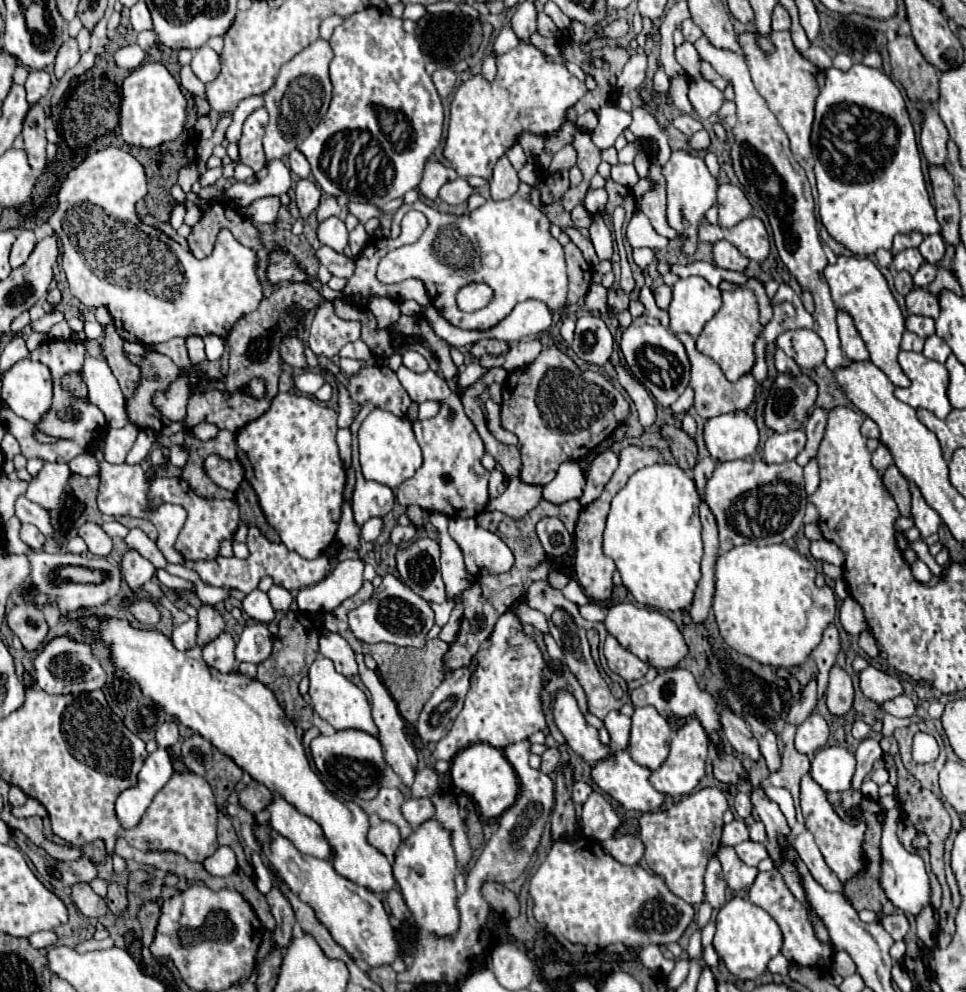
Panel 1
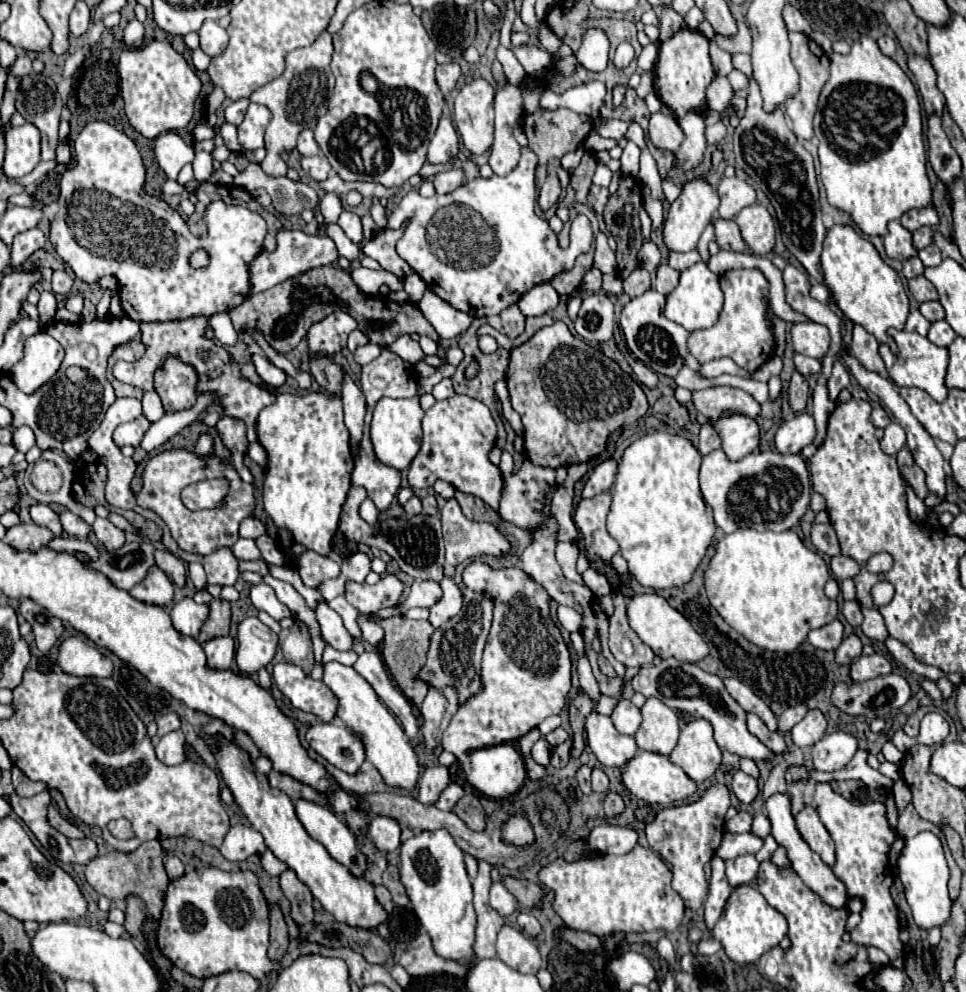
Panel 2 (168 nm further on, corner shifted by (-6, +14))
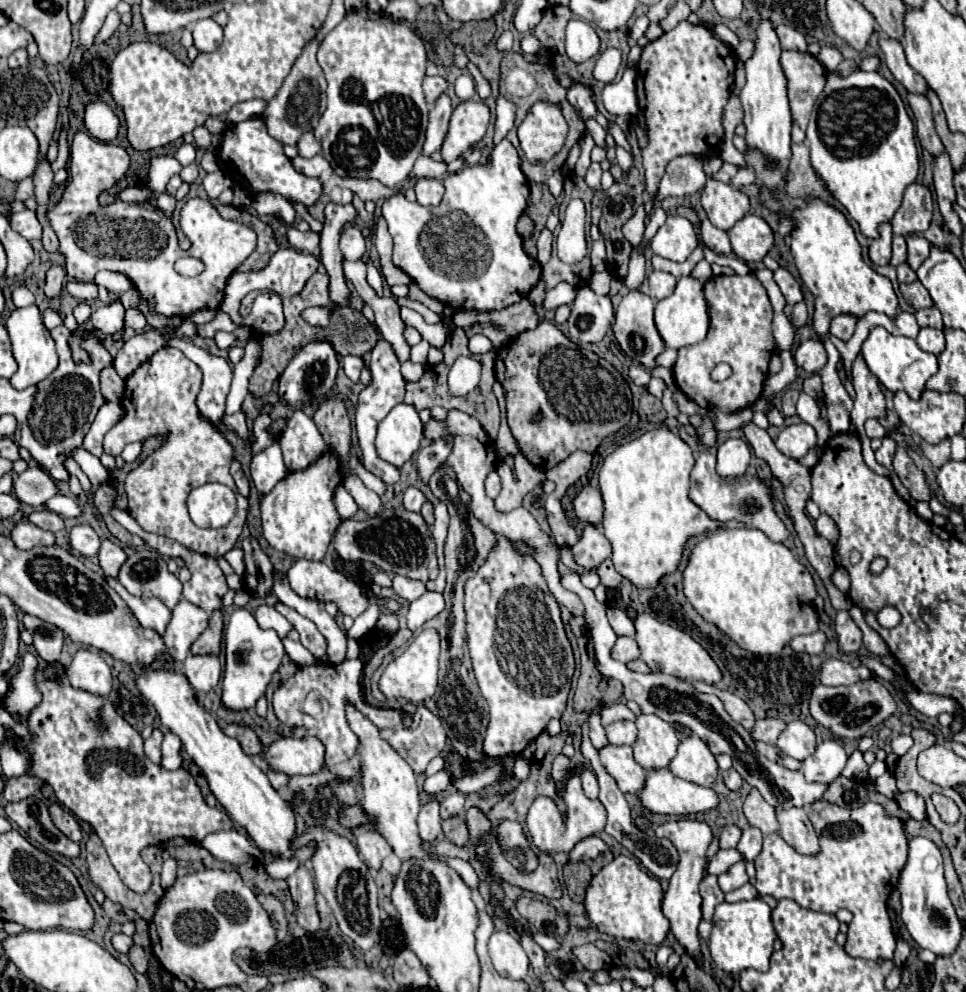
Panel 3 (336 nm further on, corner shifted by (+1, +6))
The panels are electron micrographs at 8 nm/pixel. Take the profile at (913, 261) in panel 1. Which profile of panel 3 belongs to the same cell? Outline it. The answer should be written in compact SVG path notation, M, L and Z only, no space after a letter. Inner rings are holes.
M880 224L878 228L880 236L876 240L872 240L870 244L870 260L876 266L886 266L890 262L890 254L892 254L892 226L890 224Z

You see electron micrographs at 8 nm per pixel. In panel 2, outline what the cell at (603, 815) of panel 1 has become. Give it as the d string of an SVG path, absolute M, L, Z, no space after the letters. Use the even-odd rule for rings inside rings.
M601 768L593 770L593 792L597 794L607 794L609 790L609 778L605 776L605 772Z

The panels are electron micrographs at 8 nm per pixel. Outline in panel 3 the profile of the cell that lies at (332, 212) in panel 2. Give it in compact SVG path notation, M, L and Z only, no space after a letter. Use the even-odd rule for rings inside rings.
M294 226L288 228L286 236L288 236L290 246L296 248L296 250L302 250L302 252L314 252L318 248L318 244L320 244L318 234L314 234L314 232L298 232Z

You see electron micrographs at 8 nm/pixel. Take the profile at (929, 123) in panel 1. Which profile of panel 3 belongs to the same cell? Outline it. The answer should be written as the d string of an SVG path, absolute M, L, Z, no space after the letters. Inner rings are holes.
M880 34L878 38L878 46L880 50L884 52L884 58L886 58L886 66L890 68L890 72L894 74L894 78L910 92L916 92L916 94L926 94L926 80L908 64L906 56L904 56L904 50L902 50L902 44L894 38L888 38L886 34Z

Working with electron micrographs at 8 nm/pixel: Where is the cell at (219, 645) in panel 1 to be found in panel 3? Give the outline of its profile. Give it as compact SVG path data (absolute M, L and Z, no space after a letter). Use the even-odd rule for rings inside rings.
M190 654L184 662L184 674L198 692L206 694L220 682L222 668L220 668L220 662L216 656Z

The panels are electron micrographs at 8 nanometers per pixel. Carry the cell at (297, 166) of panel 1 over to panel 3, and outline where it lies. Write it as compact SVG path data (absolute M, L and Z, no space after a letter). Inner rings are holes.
M306 132L298 140L298 150L300 150L300 156L304 156L304 158L312 158L312 156L320 154L320 142L314 138L314 132Z

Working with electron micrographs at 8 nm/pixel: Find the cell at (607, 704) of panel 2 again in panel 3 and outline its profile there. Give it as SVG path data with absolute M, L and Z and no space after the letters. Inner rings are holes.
M612 704L600 712L600 718L602 718L602 726L606 726L616 720L634 720L634 714L624 704Z

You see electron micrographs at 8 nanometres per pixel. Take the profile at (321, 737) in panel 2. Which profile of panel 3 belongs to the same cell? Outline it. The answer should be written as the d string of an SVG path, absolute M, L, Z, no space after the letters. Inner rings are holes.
M280 738L272 742L262 754L262 760L276 772L284 772L286 776L296 776L296 774L314 774L324 768L324 744L318 738Z

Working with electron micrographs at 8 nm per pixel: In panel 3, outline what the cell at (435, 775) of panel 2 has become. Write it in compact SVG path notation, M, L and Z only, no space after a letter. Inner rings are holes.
M430 798L418 816L418 828L420 828L420 838L424 842L440 840L442 836L442 818L440 818L440 804L436 798Z

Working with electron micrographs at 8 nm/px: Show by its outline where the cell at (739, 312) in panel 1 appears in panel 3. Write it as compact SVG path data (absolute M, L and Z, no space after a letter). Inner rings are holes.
M752 274L714 276L704 284L704 298L710 314L708 336L694 346L678 350L678 360L672 366L672 374L676 386L698 406L732 414L752 406L762 396L762 386L768 376L768 362L776 350L776 340L772 336L774 308L764 286ZM720 362L732 366L732 376L724 382L714 382L710 372Z

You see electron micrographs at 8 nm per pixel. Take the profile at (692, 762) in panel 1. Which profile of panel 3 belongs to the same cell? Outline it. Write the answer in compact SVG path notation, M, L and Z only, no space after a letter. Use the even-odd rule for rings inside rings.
M688 736L684 742L680 742L678 754L670 762L670 772L676 778L700 786L712 786L718 776L718 764L710 748L698 736Z

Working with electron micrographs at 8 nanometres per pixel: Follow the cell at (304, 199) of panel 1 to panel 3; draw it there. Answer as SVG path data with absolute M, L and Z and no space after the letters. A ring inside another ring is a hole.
M316 154L316 156L312 156L312 158L296 156L296 158L292 160L292 164L294 164L294 168L296 168L298 172L302 172L302 174L306 174L306 176L314 176L314 178L318 178L318 176L328 168L328 162L324 160L322 154Z

